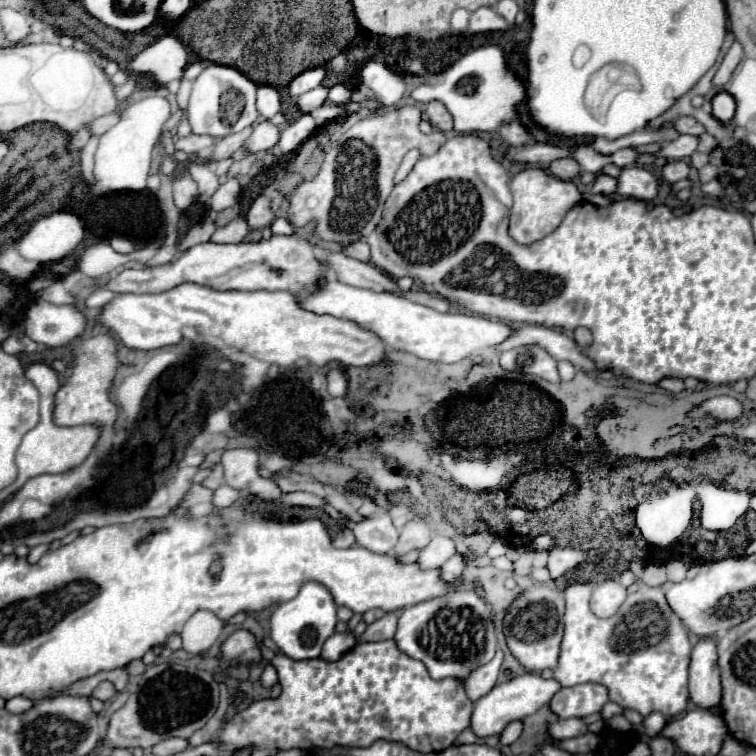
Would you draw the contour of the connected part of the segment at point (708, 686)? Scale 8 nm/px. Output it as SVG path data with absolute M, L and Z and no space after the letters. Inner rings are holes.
M699 638L693 646L689 660L689 698L699 708L719 706L721 682L717 668L717 642L715 638Z

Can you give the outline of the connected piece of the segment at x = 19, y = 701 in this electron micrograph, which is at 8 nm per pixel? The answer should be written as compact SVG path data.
M17 696L17 698L11 698L7 700L7 706L5 706L9 712L15 712L15 714L21 714L21 712L27 712L33 708L33 702L29 698L23 698L23 696Z

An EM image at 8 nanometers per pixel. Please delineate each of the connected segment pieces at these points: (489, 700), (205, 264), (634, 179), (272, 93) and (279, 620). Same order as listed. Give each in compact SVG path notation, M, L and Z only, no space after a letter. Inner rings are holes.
M527 672L523 676L515 676L499 686L495 686L489 694L485 694L483 698L479 698L475 702L473 708L473 716L471 716L471 730L477 736L493 736L493 734L501 734L501 730L513 722L513 720L521 720L525 716L535 714L539 708L547 706L551 702L551 698L561 690L561 684L555 678L541 678L535 672Z
M297 234L293 236L277 236L261 242L239 242L239 244L213 244L205 242L185 250L177 260L161 264L161 266L143 266L143 268L125 268L119 276L109 276L107 282L97 284L97 288L105 288L111 292L165 292L167 288L175 288L175 284L193 282L213 290L291 290L299 292L299 288L307 288L315 276L325 276L329 272L327 264L321 260L319 250ZM275 268L281 268L283 274L275 274Z
M639 166L623 168L617 176L617 194L623 198L639 198L639 200L653 200L657 194L657 180L655 176Z
M267 86L257 88L257 110L265 120L271 120L277 112L281 112L281 100L275 88Z
M307 582L301 586L299 594L287 602L281 602L271 614L271 640L281 648L281 652L293 660L319 658L323 642L335 634L337 606L323 584Z

